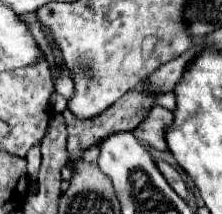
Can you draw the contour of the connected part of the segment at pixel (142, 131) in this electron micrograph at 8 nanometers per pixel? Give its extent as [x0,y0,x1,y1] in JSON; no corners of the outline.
[134,106,174,152]

